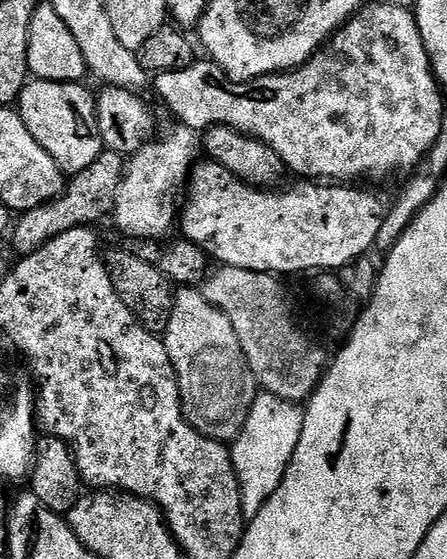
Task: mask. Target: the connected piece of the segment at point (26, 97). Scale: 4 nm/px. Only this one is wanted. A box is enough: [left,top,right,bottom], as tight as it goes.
[18,80,105,174]

